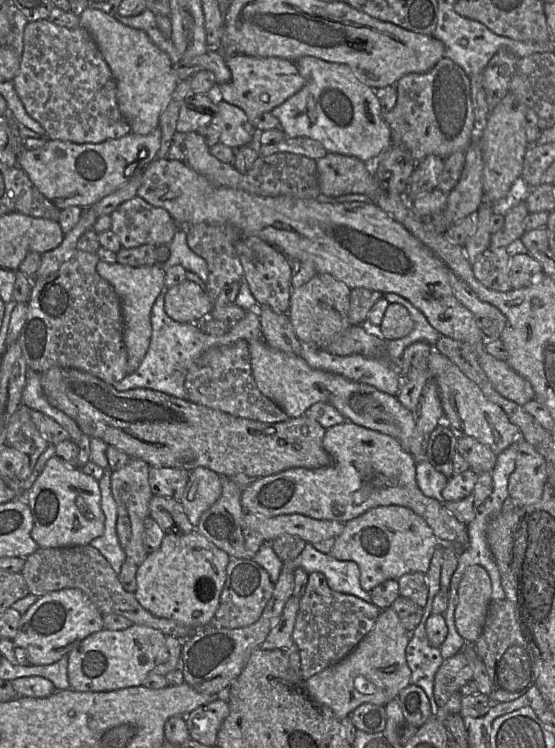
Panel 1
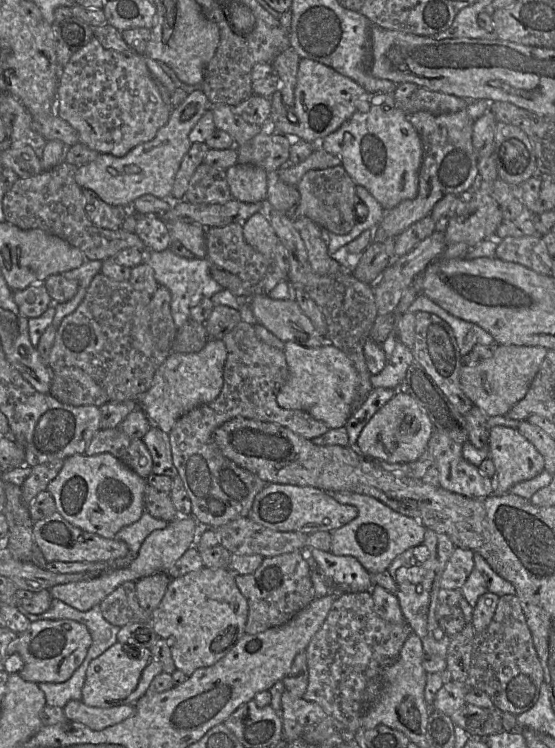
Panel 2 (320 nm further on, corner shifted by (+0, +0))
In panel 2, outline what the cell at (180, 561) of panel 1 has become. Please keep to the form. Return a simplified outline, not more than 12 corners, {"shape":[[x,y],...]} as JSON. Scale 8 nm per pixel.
{"shape":[[230,569],[170,580],[151,614],[188,677],[245,635]]}

